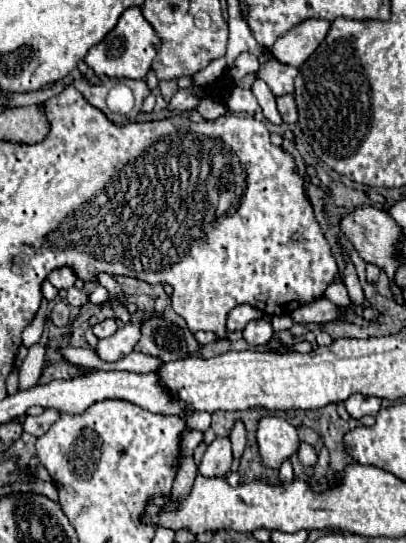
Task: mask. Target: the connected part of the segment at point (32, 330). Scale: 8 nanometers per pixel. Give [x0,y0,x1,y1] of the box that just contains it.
[22,298,48,348]

